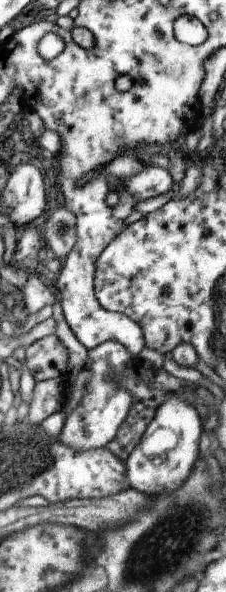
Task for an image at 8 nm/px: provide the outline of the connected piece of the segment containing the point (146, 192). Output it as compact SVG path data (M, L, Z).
M150 165L150 168L142 170L132 178L122 178L122 182L124 182L124 192L128 192L130 196L140 201L165 194L174 184L170 172L155 165Z

